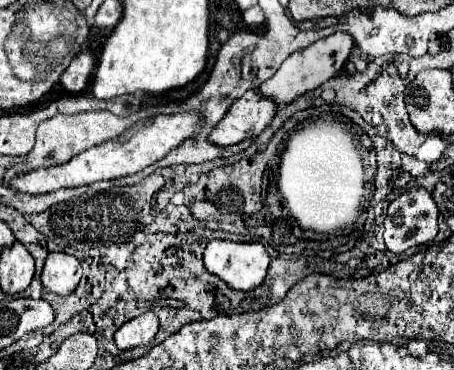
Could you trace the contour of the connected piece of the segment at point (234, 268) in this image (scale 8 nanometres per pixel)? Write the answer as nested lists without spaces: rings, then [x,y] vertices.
[[[209,241],[205,247],[205,269],[237,291],[253,291],[263,285],[269,261],[263,243]]]

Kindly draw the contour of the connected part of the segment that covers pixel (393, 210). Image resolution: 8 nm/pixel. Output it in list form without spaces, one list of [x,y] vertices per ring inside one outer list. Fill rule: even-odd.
[[[409,187],[407,191],[403,191],[401,195],[397,195],[387,209],[385,215],[385,231],[383,231],[383,241],[385,247],[391,253],[405,253],[411,247],[419,247],[419,245],[427,245],[435,239],[437,235],[437,203],[433,199],[433,195],[425,189],[425,187]]]

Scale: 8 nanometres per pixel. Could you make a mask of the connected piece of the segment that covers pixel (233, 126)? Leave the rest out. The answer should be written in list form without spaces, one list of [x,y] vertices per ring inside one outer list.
[[[247,91],[231,103],[227,115],[207,135],[207,141],[227,147],[249,137],[255,139],[271,123],[275,111],[277,105],[271,99],[257,95],[257,91]]]

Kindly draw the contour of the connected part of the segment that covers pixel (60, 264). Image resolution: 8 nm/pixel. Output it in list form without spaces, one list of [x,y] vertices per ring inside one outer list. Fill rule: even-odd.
[[[49,253],[41,281],[43,285],[57,295],[71,295],[81,279],[81,263],[67,253]]]

